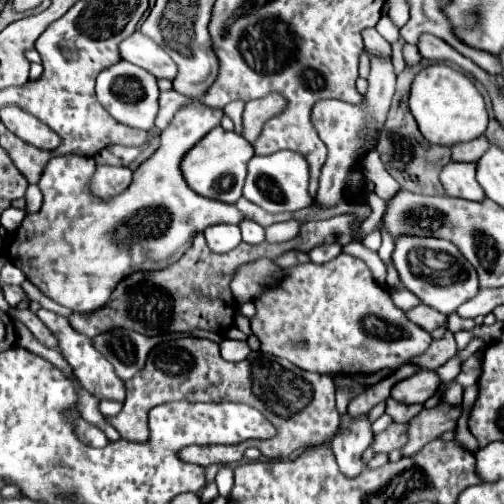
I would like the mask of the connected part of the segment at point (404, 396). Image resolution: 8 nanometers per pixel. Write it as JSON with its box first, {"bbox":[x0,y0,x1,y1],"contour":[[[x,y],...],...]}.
{"bbox":[392,370,442,404],"contour":[[[418,370],[418,374],[398,382],[392,388],[392,398],[402,404],[424,404],[430,396],[438,392],[440,386],[442,386],[442,380],[436,372]]]}

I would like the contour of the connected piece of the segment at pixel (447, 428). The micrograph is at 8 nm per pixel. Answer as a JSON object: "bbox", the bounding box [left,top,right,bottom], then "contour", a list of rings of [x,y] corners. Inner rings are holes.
{"bbox":[402,404,462,456],"contour":[[[446,404],[422,410],[408,422],[408,442],[402,448],[402,456],[414,456],[428,442],[440,438],[444,432],[452,432],[456,428],[460,414],[462,408],[446,408]]]}

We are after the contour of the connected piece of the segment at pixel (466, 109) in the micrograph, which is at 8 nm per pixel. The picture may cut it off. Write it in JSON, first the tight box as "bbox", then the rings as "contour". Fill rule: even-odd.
{"bbox":[410,64,488,146],"contour":[[[434,64],[418,72],[410,90],[410,110],[422,136],[432,144],[452,146],[458,142],[474,140],[482,136],[488,126],[486,104],[474,82],[464,72],[444,64]]]}

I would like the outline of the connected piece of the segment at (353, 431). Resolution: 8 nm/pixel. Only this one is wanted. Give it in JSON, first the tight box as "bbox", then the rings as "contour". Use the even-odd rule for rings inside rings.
{"bbox":[332,414,374,476],"contour":[[[348,414],[342,416],[342,430],[332,438],[332,452],[336,456],[338,468],[344,476],[358,476],[364,470],[362,454],[370,446],[370,440],[374,438],[372,424],[368,416],[362,416],[358,420],[352,420]]]}

